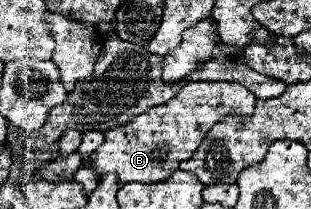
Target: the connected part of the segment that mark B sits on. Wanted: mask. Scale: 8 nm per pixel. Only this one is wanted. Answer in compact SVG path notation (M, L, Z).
M187 82L167 104L155 106L125 126L105 132L105 142L91 154L91 166L97 174L115 172L125 182L155 184L165 182L183 160L189 160L205 134L229 114L251 116L255 110L255 94L237 82Z

